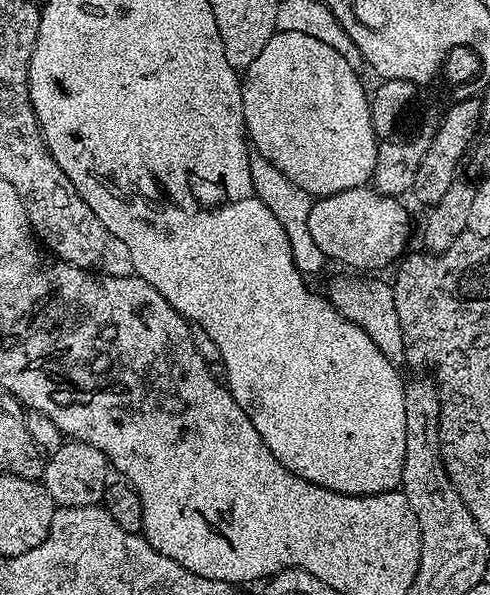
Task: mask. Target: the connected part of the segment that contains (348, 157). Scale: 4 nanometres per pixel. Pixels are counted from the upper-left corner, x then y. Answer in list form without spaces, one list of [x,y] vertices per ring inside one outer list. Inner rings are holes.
[[[275,30],[268,45],[264,45],[264,49],[260,49],[260,57],[256,57],[256,61],[252,61],[252,65],[246,68],[244,78],[241,80],[242,112],[246,122],[246,133],[253,150],[262,154],[276,169],[280,169],[280,172],[284,173],[284,176],[288,177],[293,184],[300,186],[313,197],[335,195],[348,189],[367,186],[374,177],[374,166],[376,165],[380,140],[372,129],[368,87],[362,84],[362,77],[359,72],[352,69],[352,65],[348,65],[348,61],[344,61],[344,57],[340,57],[340,53],[336,53],[336,49],[324,45],[324,41],[316,41],[316,37],[308,37],[308,33],[288,33],[287,31]]]

